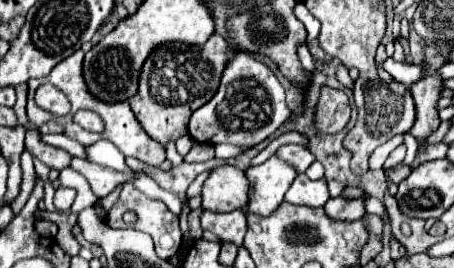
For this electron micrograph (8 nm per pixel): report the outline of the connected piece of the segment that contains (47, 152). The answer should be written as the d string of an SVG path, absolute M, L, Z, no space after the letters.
M26 129L26 151L32 153L42 163L46 163L50 169L58 169L58 171L69 167L72 159L70 153L66 153L64 149L44 143L40 137L40 131L36 129Z

